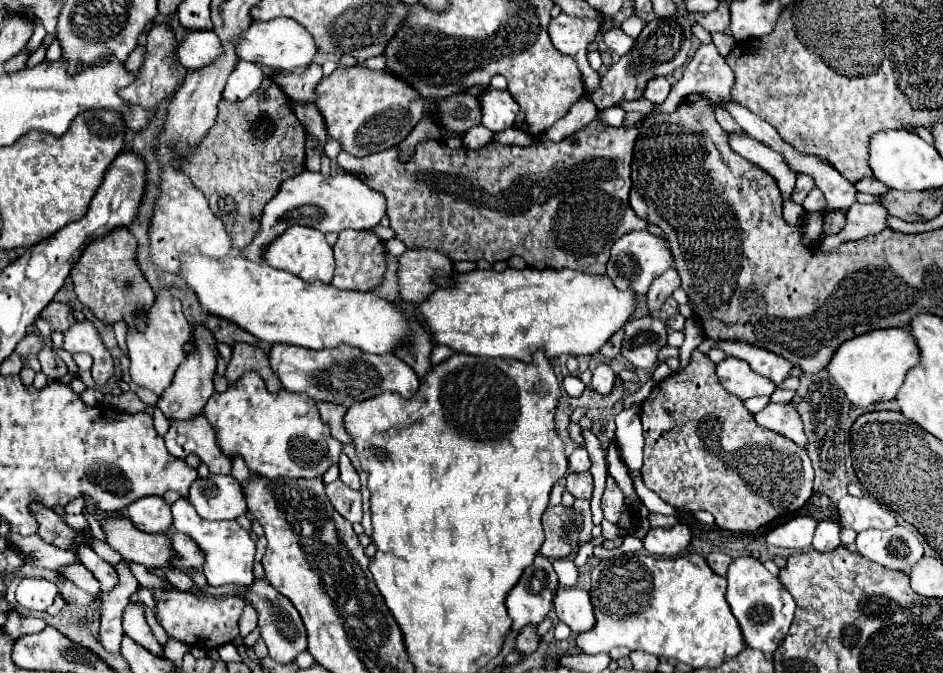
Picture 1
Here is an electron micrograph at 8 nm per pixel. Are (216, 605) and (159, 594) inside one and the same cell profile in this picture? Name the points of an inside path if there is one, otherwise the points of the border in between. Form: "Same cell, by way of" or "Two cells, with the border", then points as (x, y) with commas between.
Same cell, by way of (190, 612), (183, 600)

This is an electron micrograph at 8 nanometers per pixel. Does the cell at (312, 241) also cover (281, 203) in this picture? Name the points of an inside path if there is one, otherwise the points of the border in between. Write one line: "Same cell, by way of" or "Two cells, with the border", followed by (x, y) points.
Two cells, with the border (266, 247), (272, 243), (272, 240), (281, 236), (282, 232), (285, 232), (286, 228), (292, 224), (316, 228), (317, 231), (325, 235)

